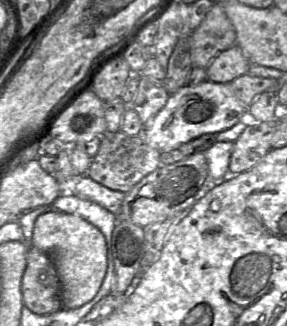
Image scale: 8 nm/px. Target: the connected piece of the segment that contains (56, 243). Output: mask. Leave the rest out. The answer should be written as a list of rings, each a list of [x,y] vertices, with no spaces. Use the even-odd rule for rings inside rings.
[[[48,212],[36,219],[30,245],[47,253],[53,261],[61,283],[62,309],[81,307],[94,298],[100,289],[107,270],[106,241],[97,227],[77,215],[65,212]]]

